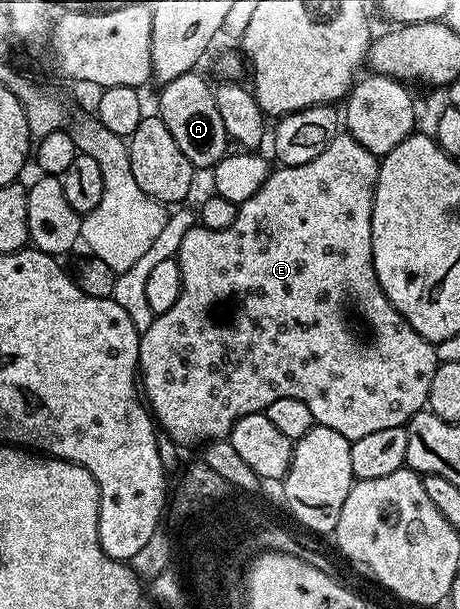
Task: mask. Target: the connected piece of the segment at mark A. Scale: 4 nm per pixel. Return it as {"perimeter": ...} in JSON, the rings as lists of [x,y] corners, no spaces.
{"perimeter":[[[193,72],[178,76],[178,80],[163,83],[161,90],[164,91],[160,94],[158,117],[166,124],[166,128],[170,128],[170,136],[174,136],[178,148],[182,148],[182,156],[186,156],[186,160],[190,160],[190,164],[197,171],[211,171],[230,150],[230,139],[226,132],[226,124],[222,124],[222,115],[218,112],[215,89],[211,85],[208,87],[207,80],[200,75],[200,72]]]}

